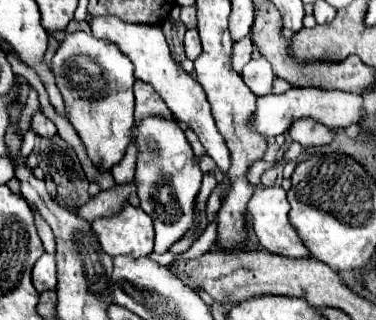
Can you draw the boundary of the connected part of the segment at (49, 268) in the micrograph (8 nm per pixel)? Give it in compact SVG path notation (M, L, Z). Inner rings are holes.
M44 253L36 261L36 265L32 269L32 285L38 289L38 293L56 287L56 261L54 261L54 255Z

